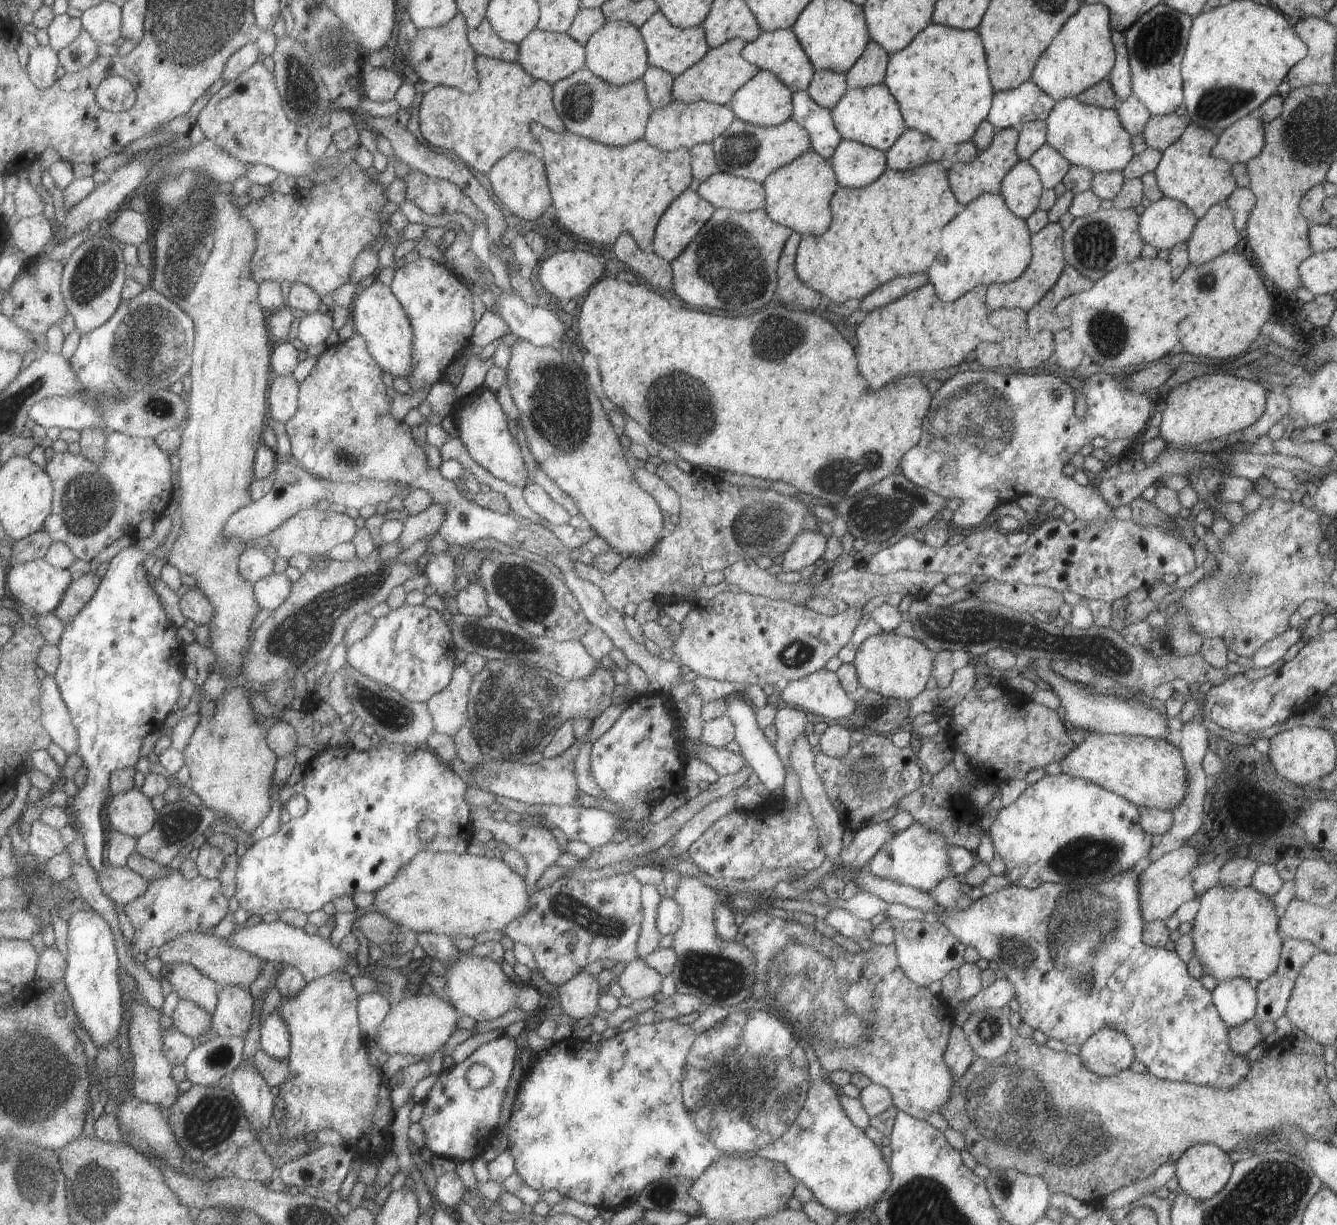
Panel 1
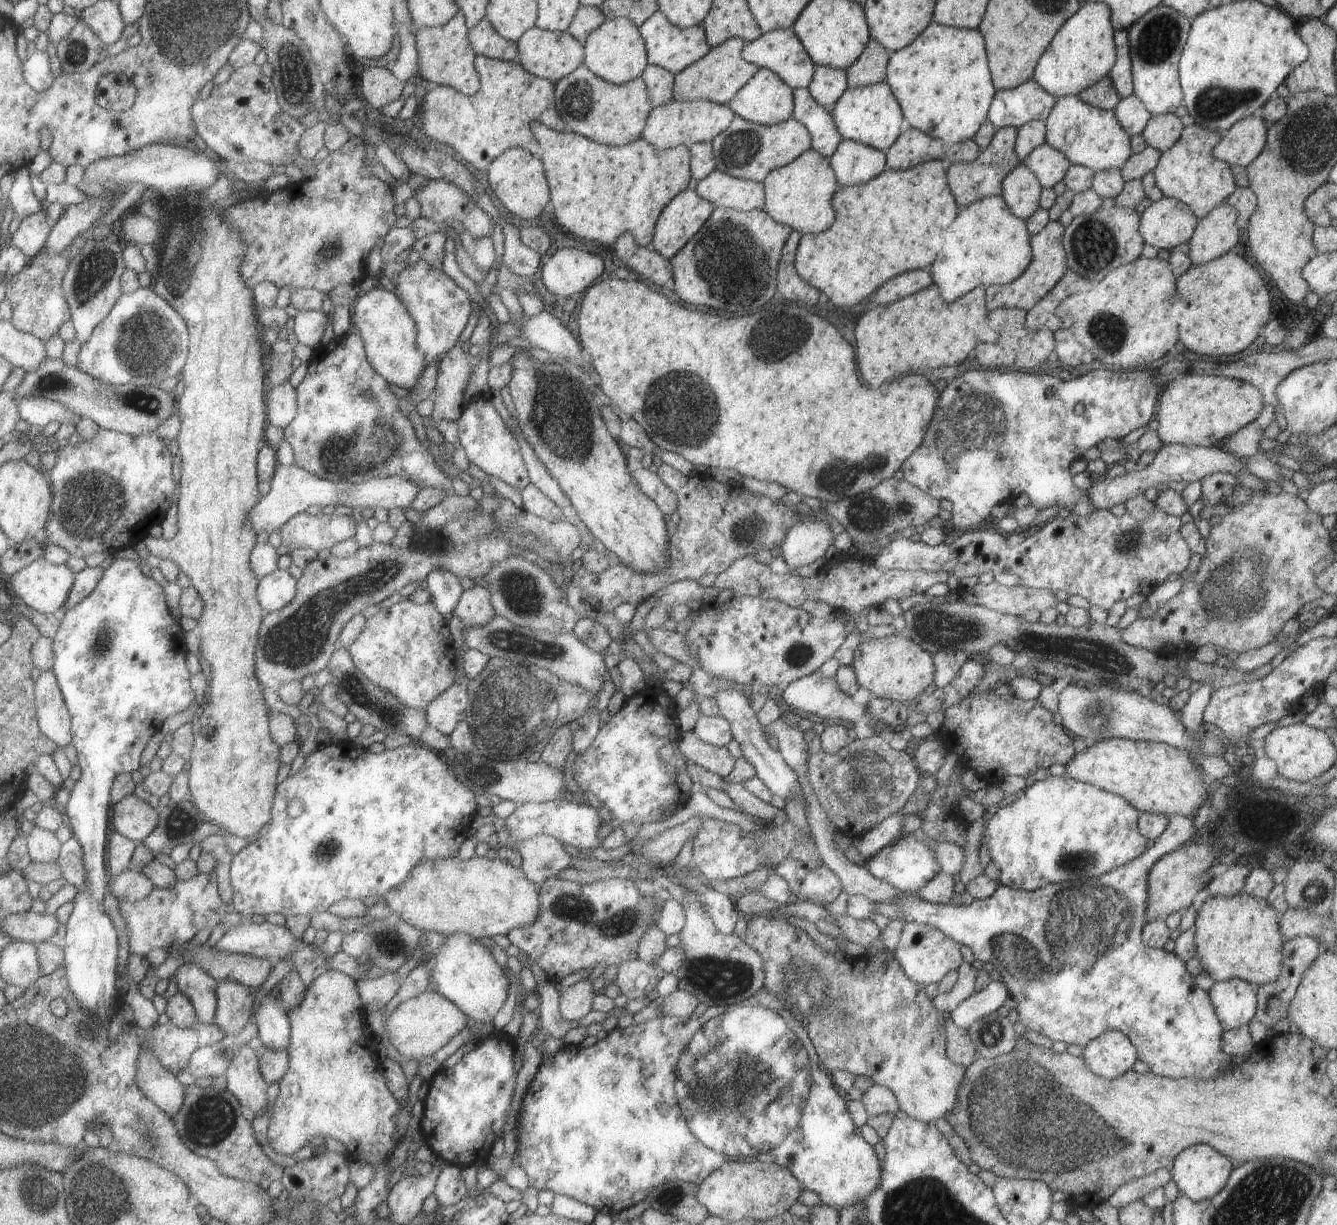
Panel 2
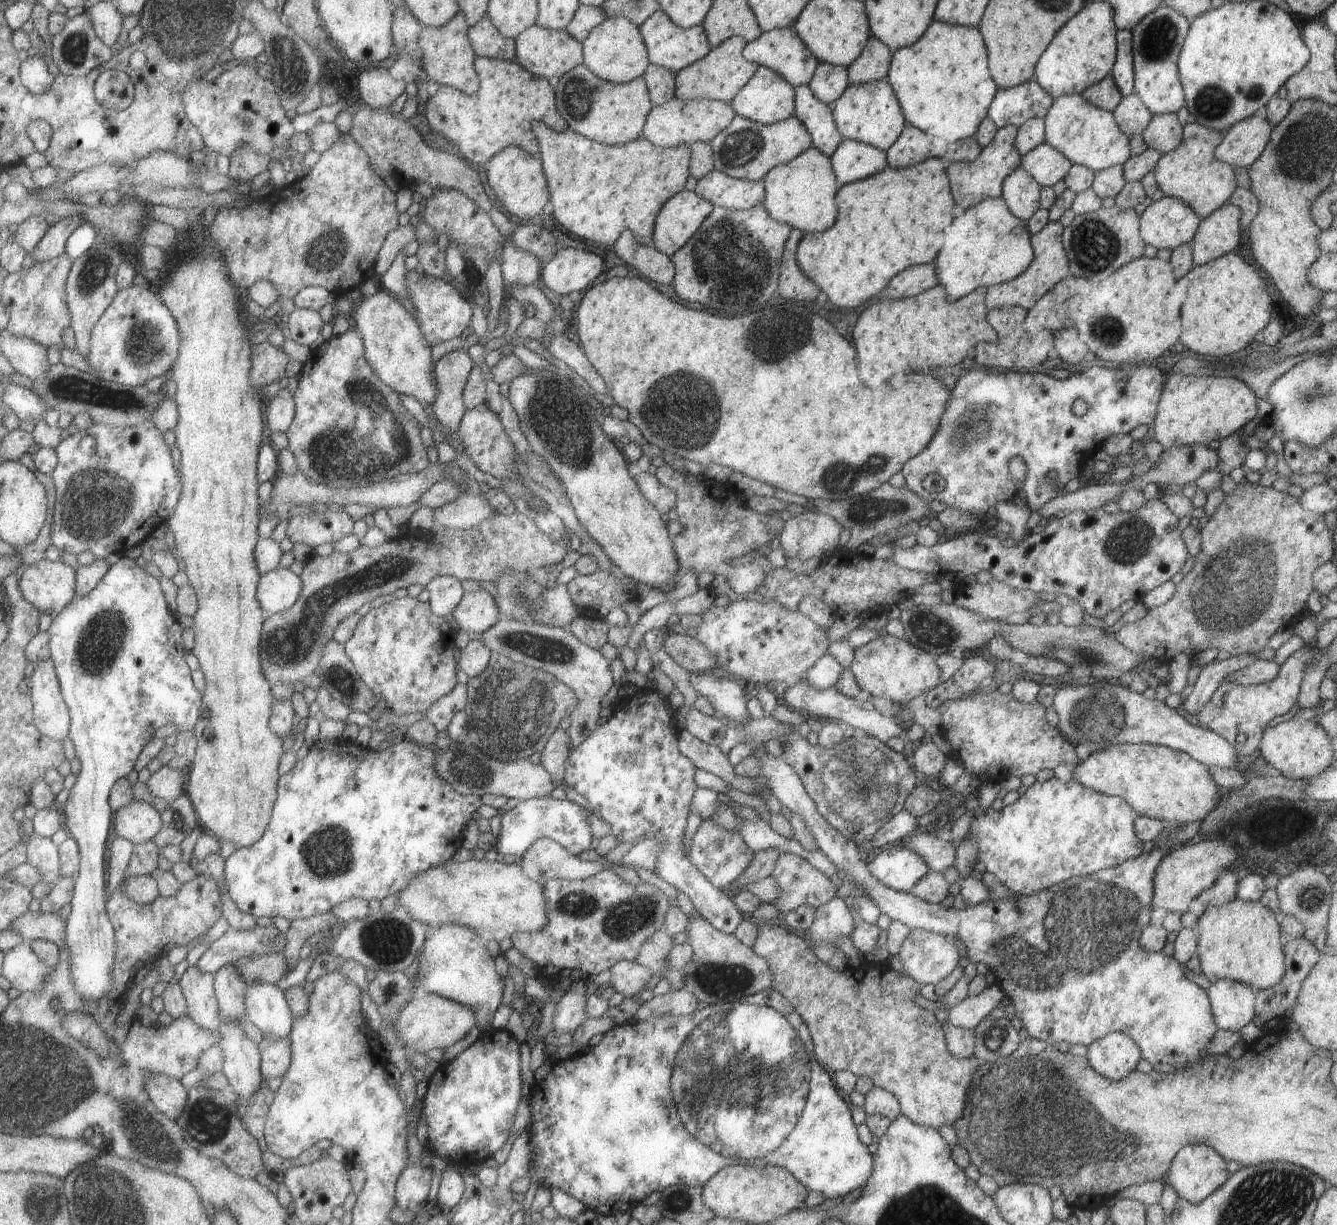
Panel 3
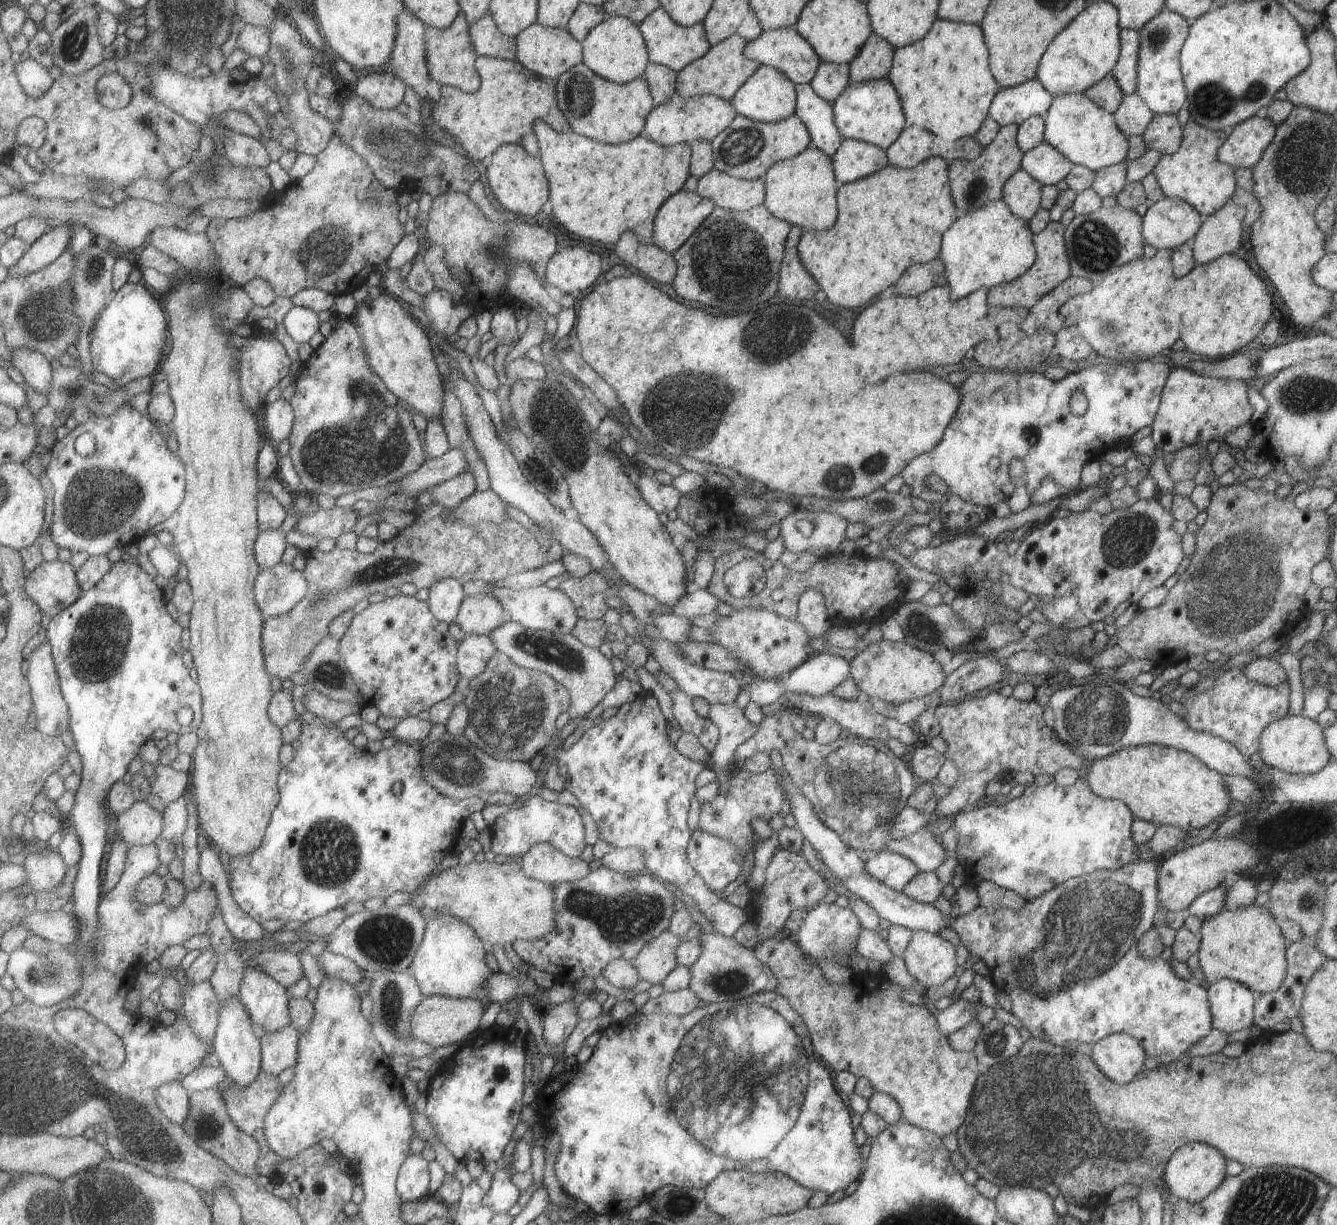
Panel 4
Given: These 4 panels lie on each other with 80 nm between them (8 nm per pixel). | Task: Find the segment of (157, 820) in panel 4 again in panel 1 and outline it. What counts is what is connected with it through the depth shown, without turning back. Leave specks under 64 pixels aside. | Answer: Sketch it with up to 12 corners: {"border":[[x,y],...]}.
{"border":[[134,788],[113,796],[114,831],[139,839],[156,826],[158,811]]}

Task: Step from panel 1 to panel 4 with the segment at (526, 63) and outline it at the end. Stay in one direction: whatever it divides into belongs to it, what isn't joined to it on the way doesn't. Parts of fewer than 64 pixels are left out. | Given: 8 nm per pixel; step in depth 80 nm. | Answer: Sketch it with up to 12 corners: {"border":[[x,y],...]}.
{"border":[[536,22],[515,36],[516,60],[558,77],[582,62],[582,43],[565,28]]}

